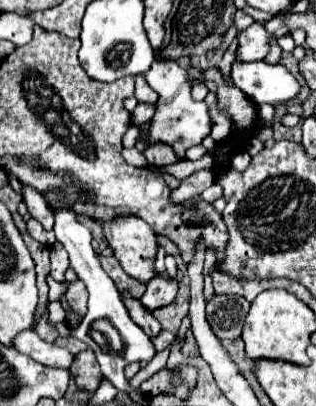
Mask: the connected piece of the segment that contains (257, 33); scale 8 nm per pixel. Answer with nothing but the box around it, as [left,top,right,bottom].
[235,22,269,62]

